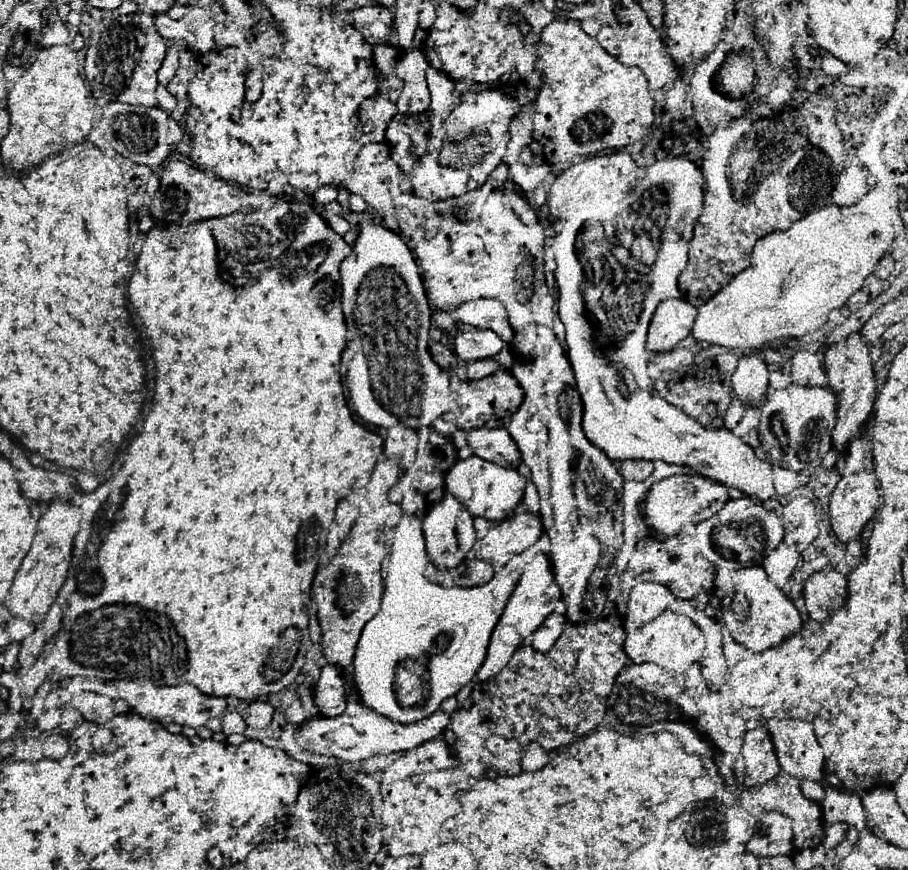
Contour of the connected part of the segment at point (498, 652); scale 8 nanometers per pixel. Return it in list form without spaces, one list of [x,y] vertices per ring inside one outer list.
[[[494,636],[490,642],[490,648],[488,648],[488,656],[478,670],[478,680],[488,680],[488,678],[494,678],[496,674],[500,674],[500,670],[508,664],[514,650],[516,650],[516,646],[510,646],[506,642],[502,642],[498,636]]]

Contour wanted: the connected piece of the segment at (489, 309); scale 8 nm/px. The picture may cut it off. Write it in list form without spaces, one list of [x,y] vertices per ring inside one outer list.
[[[474,298],[458,306],[456,318],[462,324],[468,324],[472,328],[488,328],[492,330],[502,342],[510,344],[512,340],[512,328],[506,320],[506,308],[502,302],[492,298]]]

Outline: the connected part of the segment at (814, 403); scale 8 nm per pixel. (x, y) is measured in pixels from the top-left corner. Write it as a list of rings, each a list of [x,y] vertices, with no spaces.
[[[792,380],[784,388],[768,390],[758,418],[760,418],[758,424],[760,444],[768,452],[768,460],[772,464],[790,470],[818,466],[824,454],[832,448],[836,394],[828,386],[814,386],[808,382]]]

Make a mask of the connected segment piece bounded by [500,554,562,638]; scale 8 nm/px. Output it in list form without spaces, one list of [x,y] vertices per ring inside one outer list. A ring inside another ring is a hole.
[[[534,554],[526,560],[526,566],[524,566],[524,572],[520,576],[520,582],[516,584],[514,592],[510,594],[510,600],[500,616],[500,622],[504,624],[510,624],[514,626],[518,632],[520,632],[520,638],[530,638],[534,628],[538,624],[544,622],[544,618],[548,614],[552,614],[554,606],[558,600],[562,600],[562,595],[558,596],[558,586],[554,582],[554,576],[552,576],[552,570],[550,570],[552,564],[548,564],[546,556],[544,554]]]

